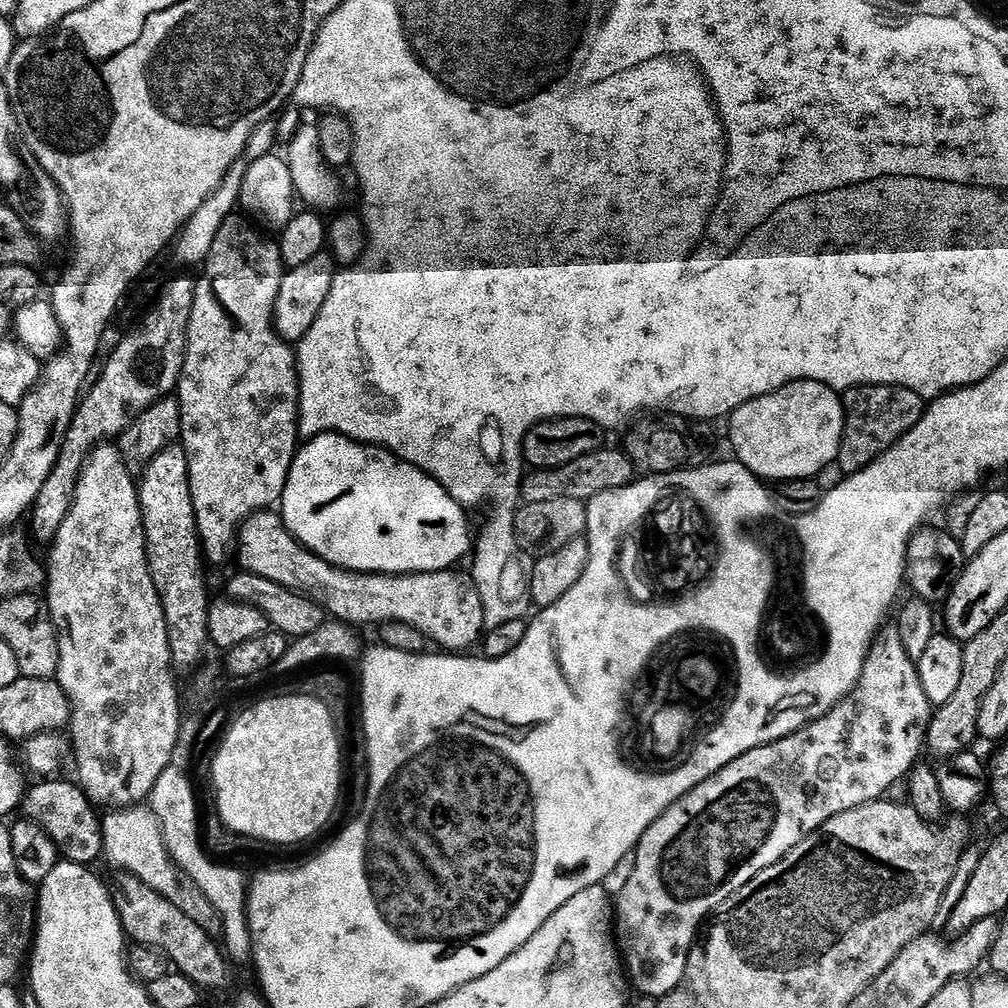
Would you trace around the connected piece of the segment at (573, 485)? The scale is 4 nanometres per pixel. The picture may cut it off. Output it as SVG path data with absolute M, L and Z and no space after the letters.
M605 446L596 452L586 454L582 458L574 458L574 462L566 462L564 466L537 468L529 471L523 477L518 492L519 495L524 495L523 499L530 504L546 502L555 496L565 496L586 502L591 496L597 496L600 492L605 492L611 488L625 488L626 485L637 479L637 476L637 465L633 463L631 457L624 450L619 447L616 449Z

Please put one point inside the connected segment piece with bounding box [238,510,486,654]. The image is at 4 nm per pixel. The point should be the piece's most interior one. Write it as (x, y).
(446, 606)

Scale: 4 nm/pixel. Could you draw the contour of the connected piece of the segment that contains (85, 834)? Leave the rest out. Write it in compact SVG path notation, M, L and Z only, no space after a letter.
M44 778L41 779L41 784L36 784L27 789L22 801L22 812L27 819L37 820L42 827L48 831L55 841L56 847L60 849L60 855L65 860L72 860L75 864L82 864L85 866L95 865L96 859L101 859L104 851L104 830L102 827L101 817L96 817L96 812L92 809L94 807L93 801L84 793L84 789L80 787L79 783L68 780L56 780L58 778Z

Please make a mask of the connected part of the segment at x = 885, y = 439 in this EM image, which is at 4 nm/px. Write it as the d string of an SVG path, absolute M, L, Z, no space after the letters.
M859 384L842 396L844 429L838 457L845 473L861 472L884 452L889 452L915 424L924 417L925 397L897 384Z

